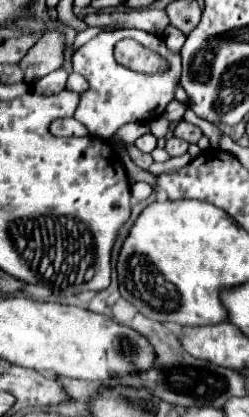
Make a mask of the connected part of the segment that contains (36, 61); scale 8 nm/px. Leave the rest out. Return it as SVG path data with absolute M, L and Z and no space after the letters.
M45 32L43 38L27 52L19 62L25 70L25 82L31 82L35 76L45 76L53 70L59 70L65 60L65 36L59 32Z

